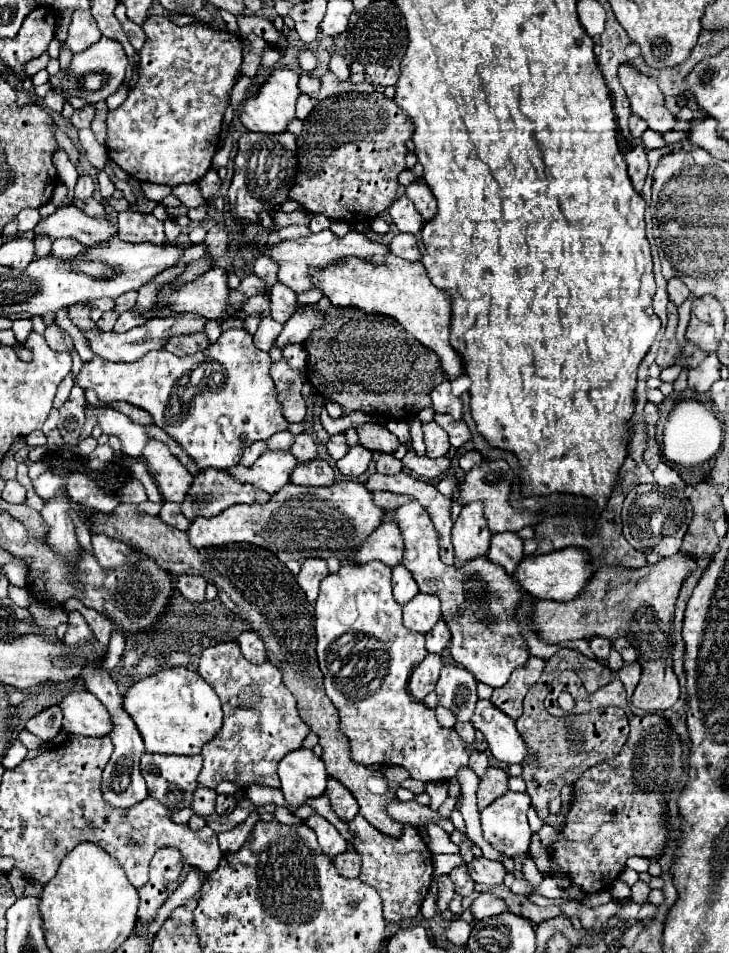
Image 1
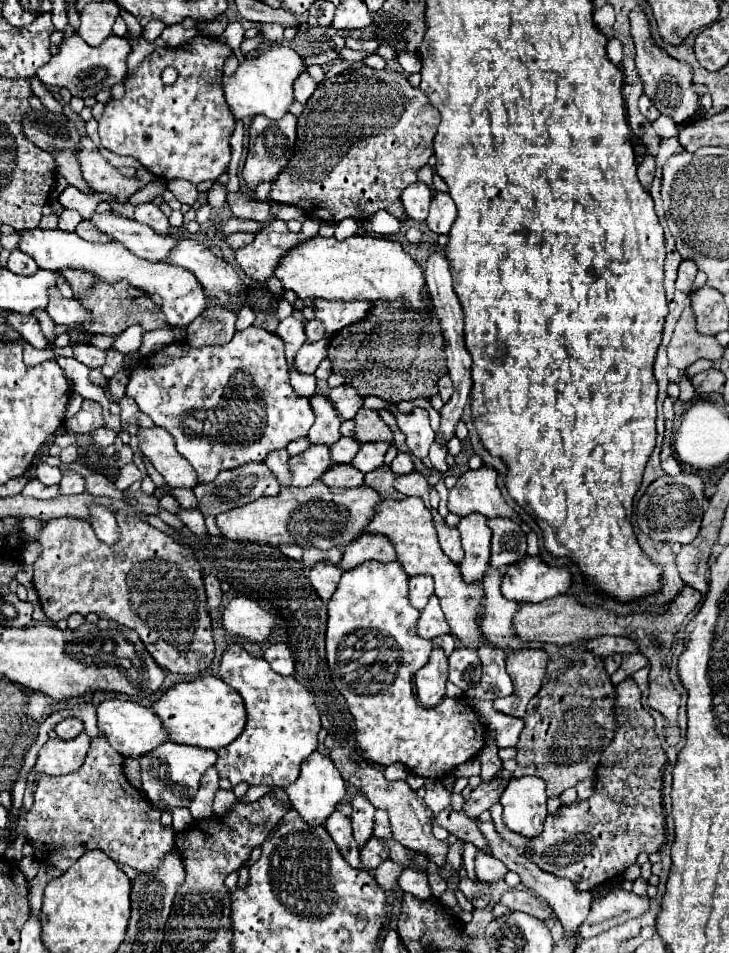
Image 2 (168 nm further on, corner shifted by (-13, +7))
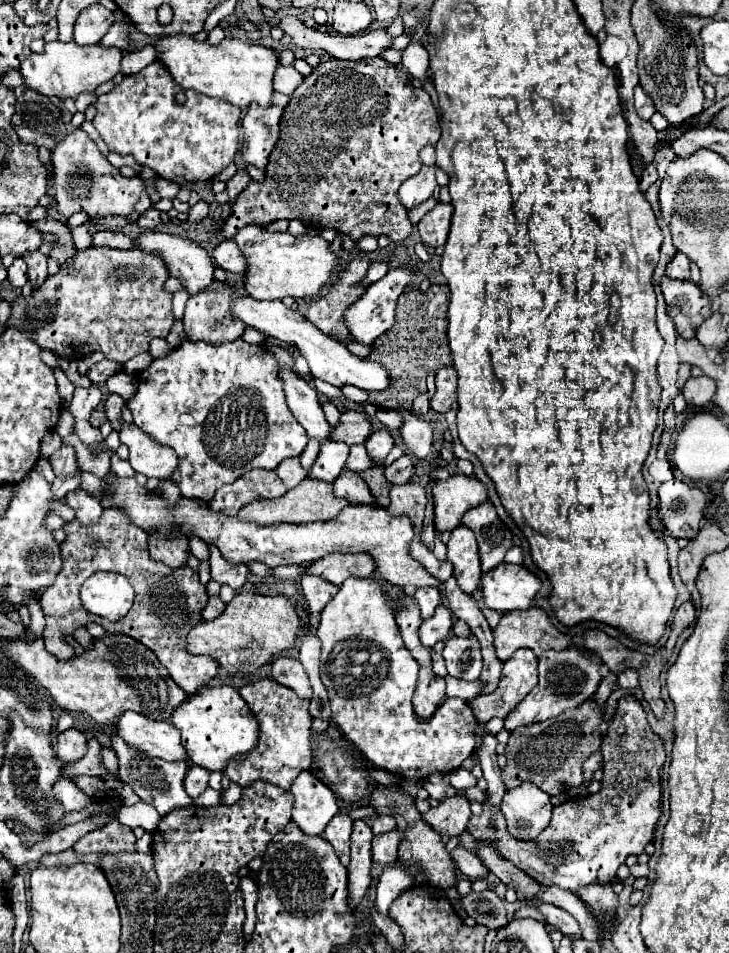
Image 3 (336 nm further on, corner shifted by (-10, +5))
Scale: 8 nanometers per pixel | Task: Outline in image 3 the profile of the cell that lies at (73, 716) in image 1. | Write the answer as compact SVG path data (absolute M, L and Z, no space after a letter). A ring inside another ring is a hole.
M131 710L119 716L113 736L119 736L135 752L145 756L157 756L163 760L187 758L187 752L181 746L179 730L171 722L157 722Z

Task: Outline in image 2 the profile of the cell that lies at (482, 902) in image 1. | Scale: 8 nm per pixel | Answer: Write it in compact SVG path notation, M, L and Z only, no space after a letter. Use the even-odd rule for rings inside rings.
M510 890L502 896L502 904L506 904L510 910L518 910L518 912L526 912L534 918L540 920L548 920L550 912L546 910L546 904L540 902L536 896L532 896L530 892L522 892L522 890Z

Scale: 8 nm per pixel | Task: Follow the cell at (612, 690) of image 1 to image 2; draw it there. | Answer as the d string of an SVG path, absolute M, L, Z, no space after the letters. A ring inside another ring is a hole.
M626 678L616 686L616 736L614 742L602 752L600 764L596 768L594 794L588 800L574 804L562 804L556 814L548 814L544 830L540 836L532 838L526 848L526 858L530 858L540 870L550 872L560 878L568 878L578 886L578 890L594 890L612 876L622 874L628 866L636 862L640 852L658 852L664 844L664 806L662 806L662 768L666 764L666 754L662 742L654 732L652 716L640 704L640 688L632 678Z

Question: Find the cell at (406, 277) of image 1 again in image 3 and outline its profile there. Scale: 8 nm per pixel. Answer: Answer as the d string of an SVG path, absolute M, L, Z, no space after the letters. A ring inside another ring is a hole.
M261 226L241 228L235 238L239 250L247 259L244 289L251 296L263 298L303 298L313 300L337 274L339 258L329 248L329 242L319 234L315 236L291 236L289 232L267 232Z

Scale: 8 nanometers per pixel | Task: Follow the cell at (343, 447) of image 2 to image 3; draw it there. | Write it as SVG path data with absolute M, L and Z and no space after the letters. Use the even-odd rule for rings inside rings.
M351 446L349 450L349 456L347 456L347 464L345 464L349 470L355 470L355 472L363 472L371 466L375 466L375 462L369 460L367 452L365 452L365 446Z

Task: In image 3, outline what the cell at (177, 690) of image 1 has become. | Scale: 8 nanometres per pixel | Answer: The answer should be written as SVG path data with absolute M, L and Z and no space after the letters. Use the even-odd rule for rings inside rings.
M231 686L201 688L173 710L169 722L181 732L181 744L187 748L189 760L209 770L223 770L231 756L247 754L257 740L257 720Z

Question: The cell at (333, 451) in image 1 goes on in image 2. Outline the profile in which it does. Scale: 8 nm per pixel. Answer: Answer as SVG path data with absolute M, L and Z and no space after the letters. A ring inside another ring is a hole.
M312 394L308 400L310 400L310 406L316 416L316 422L310 428L308 440L312 444L328 444L328 446L338 442L342 438L340 436L340 418L338 418L338 412L332 406L332 402L320 394Z

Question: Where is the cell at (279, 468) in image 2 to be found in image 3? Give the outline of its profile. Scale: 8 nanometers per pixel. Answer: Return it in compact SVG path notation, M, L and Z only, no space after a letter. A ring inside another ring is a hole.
M289 458L289 460L283 460L277 468L275 468L277 476L281 478L281 482L285 484L287 490L295 488L305 476L307 476L307 470L303 470L303 466L299 464L299 458Z

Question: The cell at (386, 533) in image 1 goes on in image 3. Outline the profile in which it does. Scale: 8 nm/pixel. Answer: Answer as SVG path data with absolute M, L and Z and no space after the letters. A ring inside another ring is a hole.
M367 554L323 556L323 560L317 560L309 566L309 574L319 574L337 586L341 586L343 580L349 576L359 576L359 578L373 576L375 570L377 570L377 564Z

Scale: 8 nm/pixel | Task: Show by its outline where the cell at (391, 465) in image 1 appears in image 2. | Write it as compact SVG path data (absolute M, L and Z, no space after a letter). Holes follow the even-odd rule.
M398 452L398 456L394 458L390 470L394 474L410 474L410 472L414 472L414 464L412 464L412 460L406 452Z

